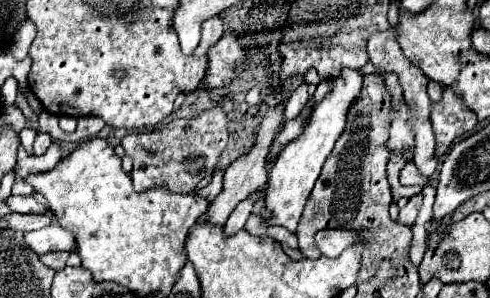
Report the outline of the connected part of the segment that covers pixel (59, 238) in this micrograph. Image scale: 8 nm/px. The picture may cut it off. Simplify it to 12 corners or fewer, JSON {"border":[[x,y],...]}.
{"border":[[59,224],[27,232],[25,242],[39,256],[75,250],[73,234]]}

